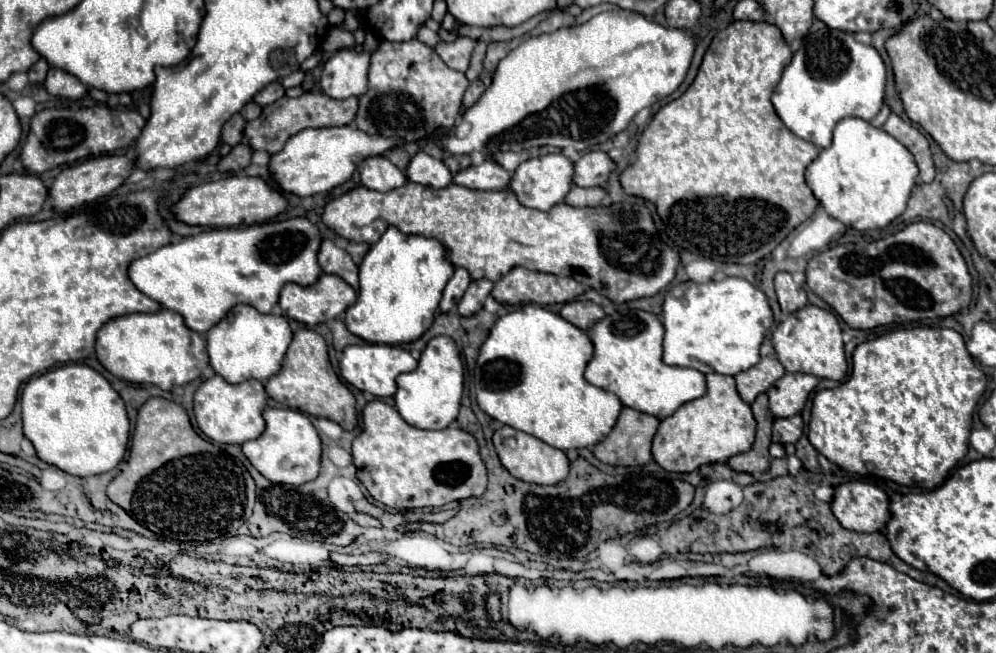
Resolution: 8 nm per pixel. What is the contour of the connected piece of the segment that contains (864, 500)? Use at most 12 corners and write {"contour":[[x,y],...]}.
{"contour":[[868,482],[836,488],[832,512],[846,530],[878,532],[888,494]]}

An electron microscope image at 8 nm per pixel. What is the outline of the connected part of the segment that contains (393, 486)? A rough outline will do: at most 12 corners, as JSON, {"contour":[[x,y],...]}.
{"contour":[[372,400],[352,442],[358,480],[396,508],[482,496],[478,442],[420,430]]}

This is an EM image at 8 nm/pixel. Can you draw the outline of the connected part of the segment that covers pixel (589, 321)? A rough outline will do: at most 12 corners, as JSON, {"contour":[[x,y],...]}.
{"contour":[[574,300],[562,306],[560,316],[590,330],[606,314],[594,302]]}

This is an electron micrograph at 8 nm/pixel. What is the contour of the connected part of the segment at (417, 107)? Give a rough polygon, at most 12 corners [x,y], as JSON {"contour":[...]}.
{"contour":[[418,38],[372,54],[356,128],[420,140],[468,78]]}

